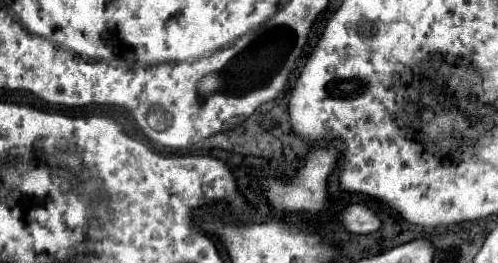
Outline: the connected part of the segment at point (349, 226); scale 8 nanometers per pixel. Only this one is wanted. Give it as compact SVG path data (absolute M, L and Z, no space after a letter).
M362 204L348 206L340 214L340 222L344 224L344 228L348 232L354 232L354 234L370 234L382 226L376 212L370 210L368 206L362 206Z

